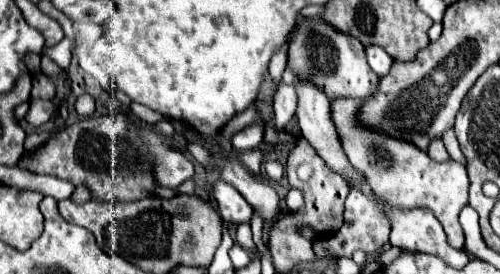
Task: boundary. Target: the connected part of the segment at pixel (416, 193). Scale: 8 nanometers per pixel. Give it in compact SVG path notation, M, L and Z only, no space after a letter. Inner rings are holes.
M357 99L331 101L333 119L339 129L343 149L349 161L355 165L355 169L359 169L359 173L367 177L367 183L371 185L371 189L375 189L375 193L379 193L379 197L399 207L429 207L441 221L449 245L455 249L463 249L465 235L459 223L459 213L467 205L467 191L469 191L469 177L465 165L457 161L437 163L429 159L429 155L423 153L421 149L415 149L415 145L407 145L405 141L397 141L363 129L355 119L359 105L361 101Z

